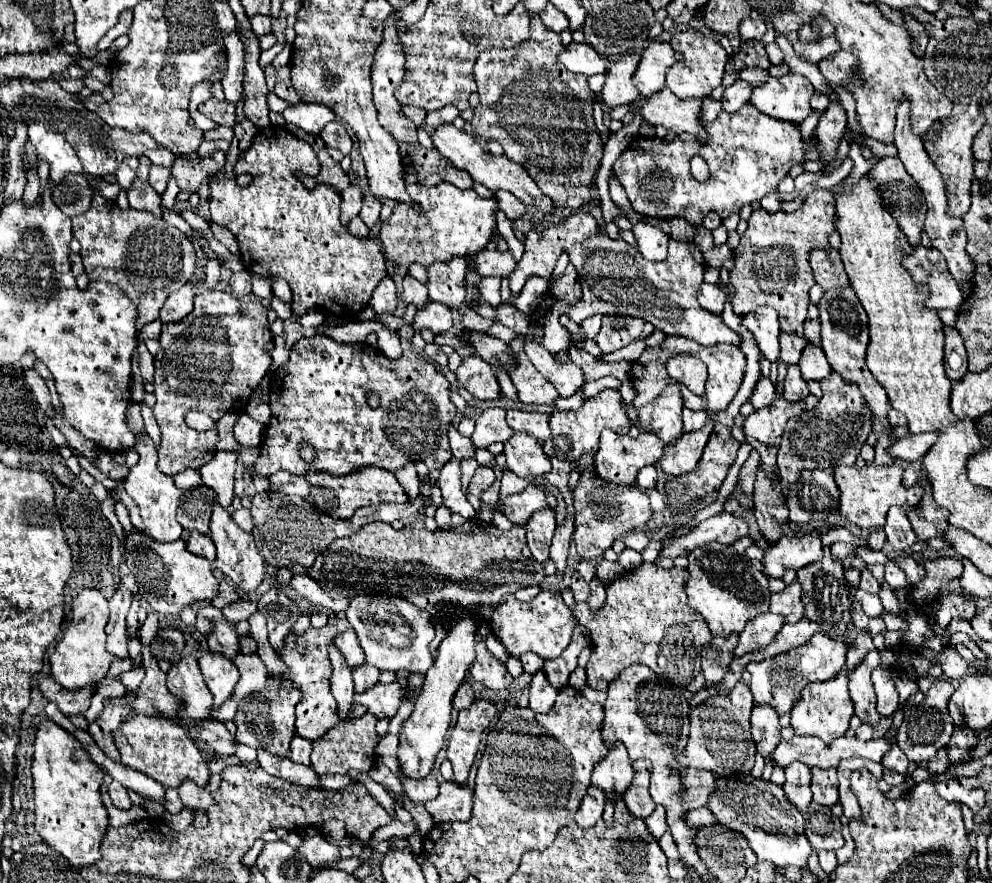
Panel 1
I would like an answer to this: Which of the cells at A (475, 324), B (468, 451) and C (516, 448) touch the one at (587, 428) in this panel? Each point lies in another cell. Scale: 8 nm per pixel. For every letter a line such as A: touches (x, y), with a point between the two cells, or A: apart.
A: apart
B: apart
C: touches (544, 452)

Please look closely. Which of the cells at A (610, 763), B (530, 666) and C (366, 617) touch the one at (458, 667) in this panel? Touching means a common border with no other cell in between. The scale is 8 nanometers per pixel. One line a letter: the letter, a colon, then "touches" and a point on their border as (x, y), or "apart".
A: apart
B: apart
C: touches (432, 664)

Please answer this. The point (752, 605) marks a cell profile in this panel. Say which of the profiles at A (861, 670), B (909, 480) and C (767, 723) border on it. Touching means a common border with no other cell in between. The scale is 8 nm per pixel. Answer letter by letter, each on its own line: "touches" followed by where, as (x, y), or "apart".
A: apart
B: apart
C: apart

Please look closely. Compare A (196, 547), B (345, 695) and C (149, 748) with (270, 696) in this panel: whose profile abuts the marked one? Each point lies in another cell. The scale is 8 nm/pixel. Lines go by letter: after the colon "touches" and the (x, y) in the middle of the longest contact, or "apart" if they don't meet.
A: apart
B: apart
C: apart

